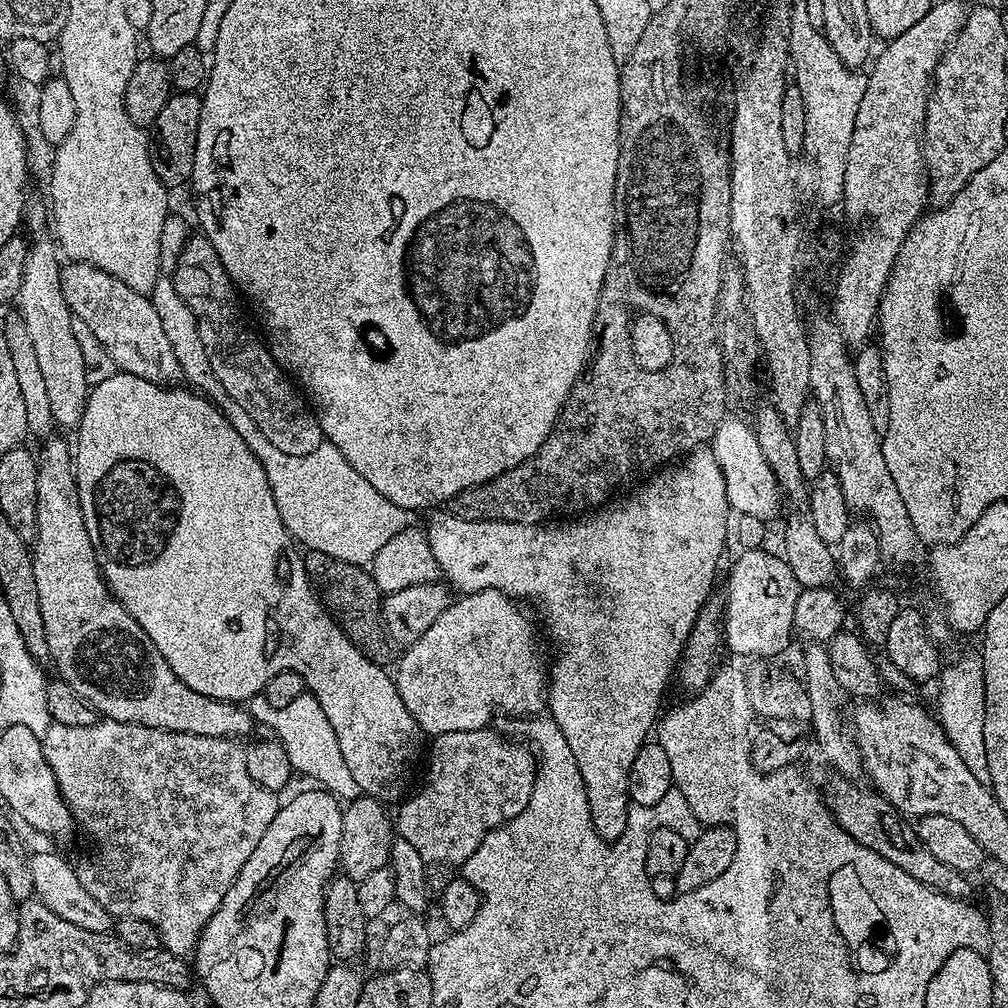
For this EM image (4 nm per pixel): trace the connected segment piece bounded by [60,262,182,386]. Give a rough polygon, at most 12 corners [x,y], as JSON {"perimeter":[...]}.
{"perimeter":[[83,262],[62,298],[117,369],[161,386],[182,365],[151,299]]}

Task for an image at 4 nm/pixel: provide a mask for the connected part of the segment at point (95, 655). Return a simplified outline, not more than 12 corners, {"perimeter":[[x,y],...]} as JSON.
{"perimeter":[[70,444],[38,463],[48,655],[101,717],[241,738],[183,684],[100,571]]}

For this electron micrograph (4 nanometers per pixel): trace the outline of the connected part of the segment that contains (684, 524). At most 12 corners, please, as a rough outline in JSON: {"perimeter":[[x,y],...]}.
{"perimeter":[[707,447],[555,526],[426,528],[457,593],[529,600],[592,829],[730,532]]}

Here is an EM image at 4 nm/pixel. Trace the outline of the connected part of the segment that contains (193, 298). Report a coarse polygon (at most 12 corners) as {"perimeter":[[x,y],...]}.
{"perimeter":[[207,236],[174,283],[221,390],[282,453],[324,443]]}

